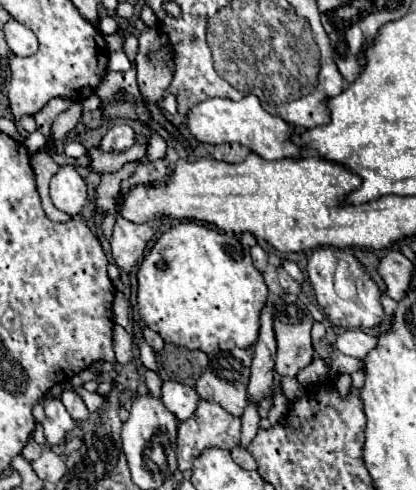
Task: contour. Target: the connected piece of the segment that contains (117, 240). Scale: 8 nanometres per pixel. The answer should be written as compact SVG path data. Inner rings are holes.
M121 214L117 216L111 238L111 252L121 272L131 274L137 260L143 256L147 242L157 234L159 228L161 228L161 218L147 220L145 224L135 224L125 220Z

